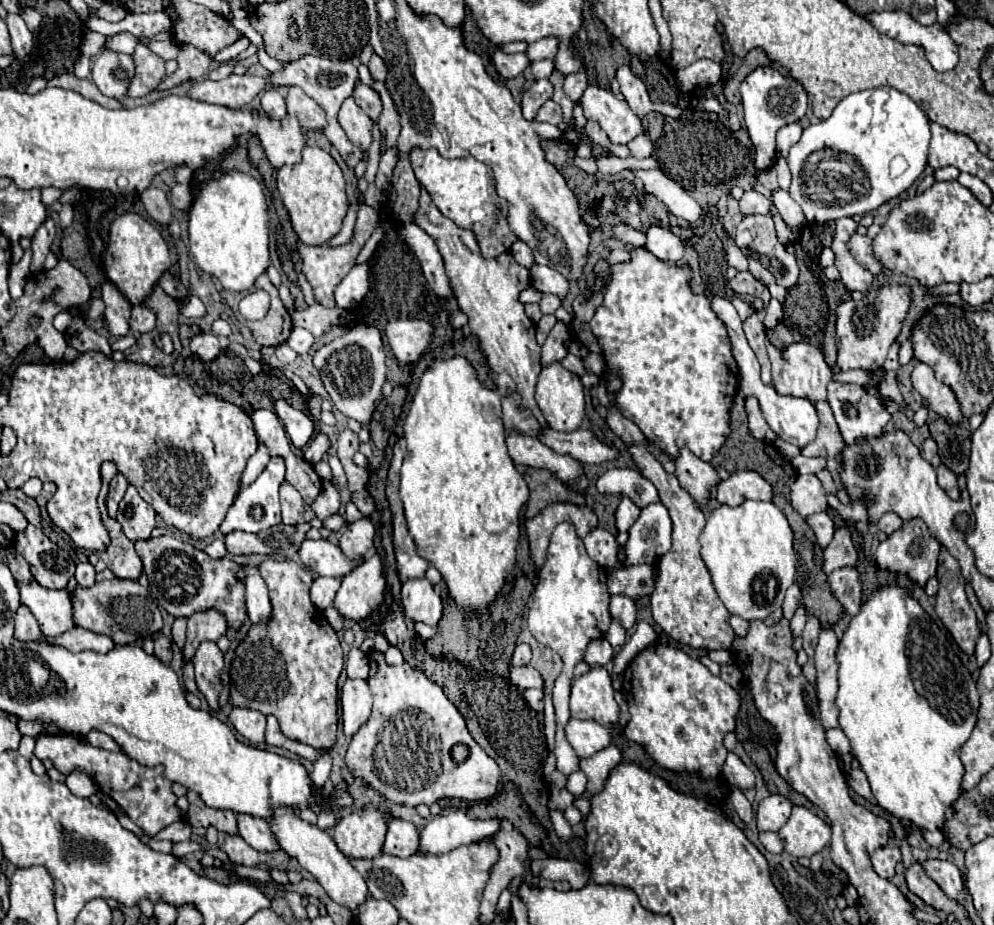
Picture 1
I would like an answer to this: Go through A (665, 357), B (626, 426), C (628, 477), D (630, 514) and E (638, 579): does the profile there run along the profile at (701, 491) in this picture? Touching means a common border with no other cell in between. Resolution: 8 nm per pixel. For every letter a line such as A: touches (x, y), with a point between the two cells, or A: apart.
A: touches (693, 454)
B: touches (687, 492)
C: apart
D: apart
E: apart

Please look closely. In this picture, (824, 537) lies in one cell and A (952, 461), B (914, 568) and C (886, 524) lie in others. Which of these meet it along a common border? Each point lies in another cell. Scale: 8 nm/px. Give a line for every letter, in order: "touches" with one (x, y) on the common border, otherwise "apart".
A: apart
B: apart
C: apart

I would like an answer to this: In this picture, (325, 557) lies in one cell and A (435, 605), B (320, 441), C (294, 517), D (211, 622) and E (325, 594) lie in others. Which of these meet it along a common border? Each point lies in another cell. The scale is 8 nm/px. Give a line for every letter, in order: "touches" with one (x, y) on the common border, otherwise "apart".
A: apart
B: apart
C: apart
D: apart
E: touches (328, 575)

